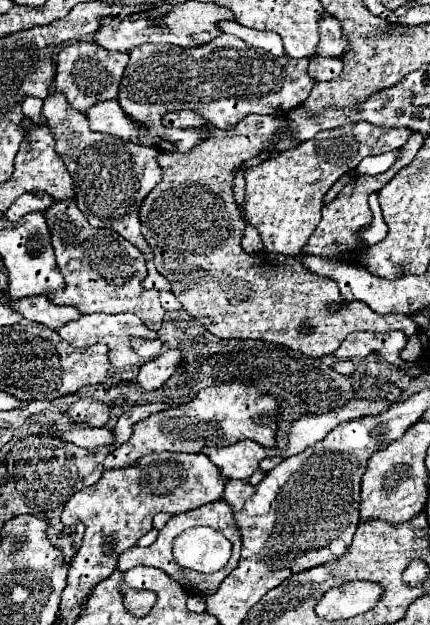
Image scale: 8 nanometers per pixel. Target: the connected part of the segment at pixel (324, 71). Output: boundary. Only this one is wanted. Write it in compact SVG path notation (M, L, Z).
M312 57L308 65L308 75L314 81L328 81L340 75L342 61L340 59L328 59L328 57Z

